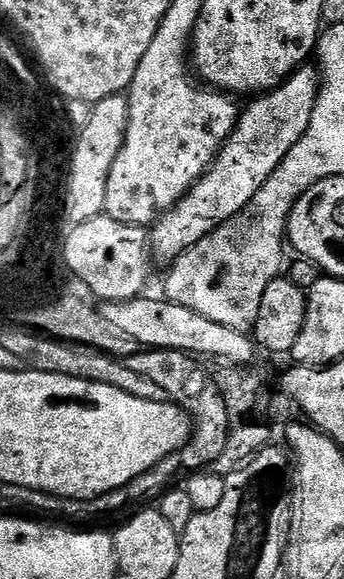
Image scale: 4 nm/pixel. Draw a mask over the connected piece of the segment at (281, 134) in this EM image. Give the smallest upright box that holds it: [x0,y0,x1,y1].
[148,68,320,263]

